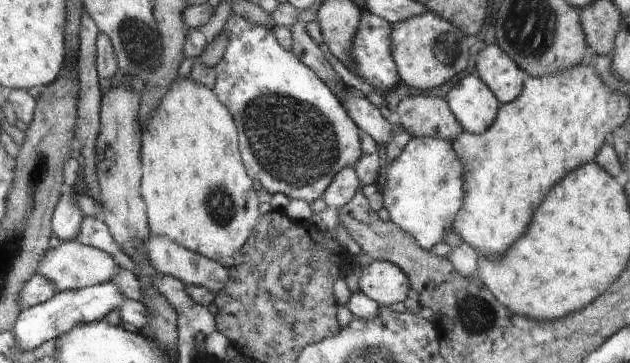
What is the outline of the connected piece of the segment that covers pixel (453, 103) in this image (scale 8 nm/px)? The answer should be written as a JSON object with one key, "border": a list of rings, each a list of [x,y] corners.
{"border":[[[477,74],[460,78],[451,90],[445,90],[444,98],[464,130],[477,135],[490,128],[500,108],[494,93]]]}

